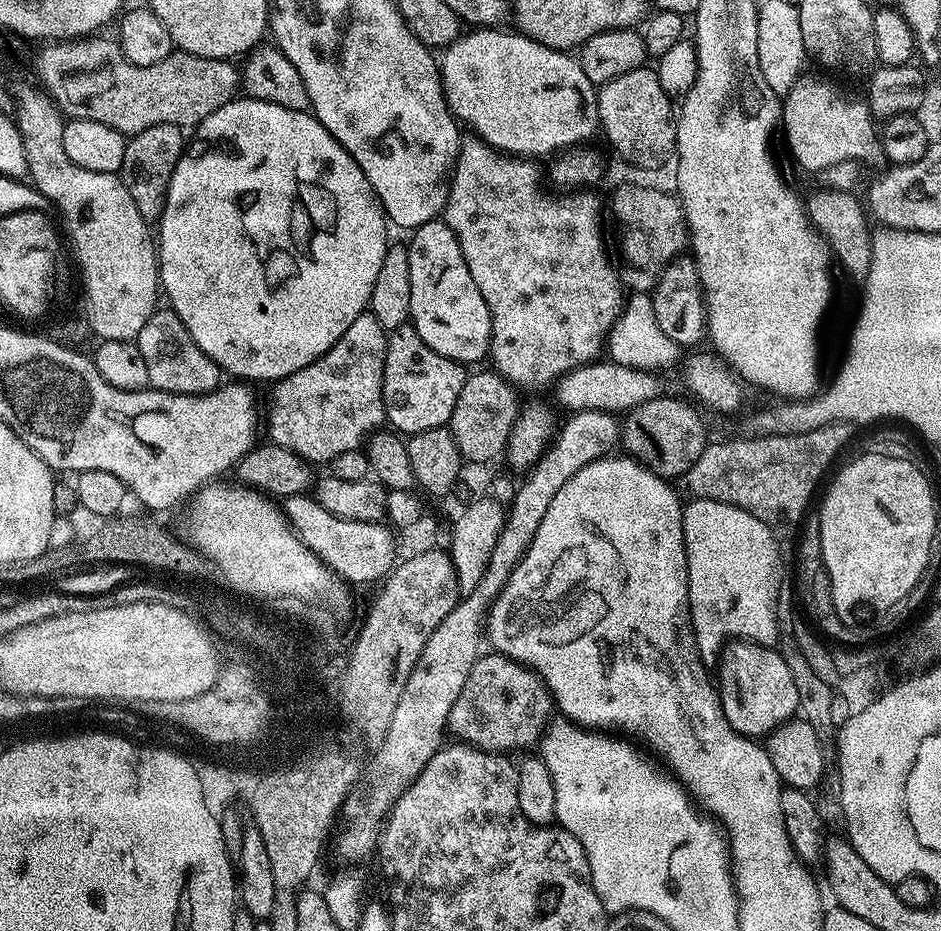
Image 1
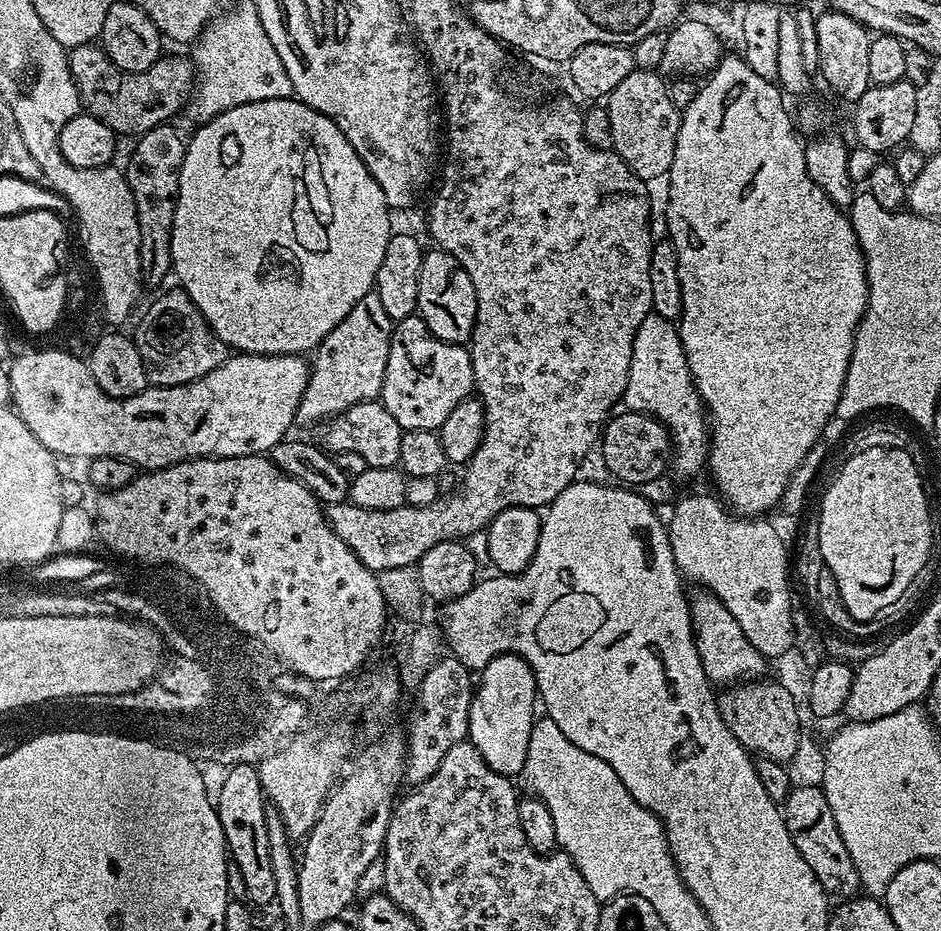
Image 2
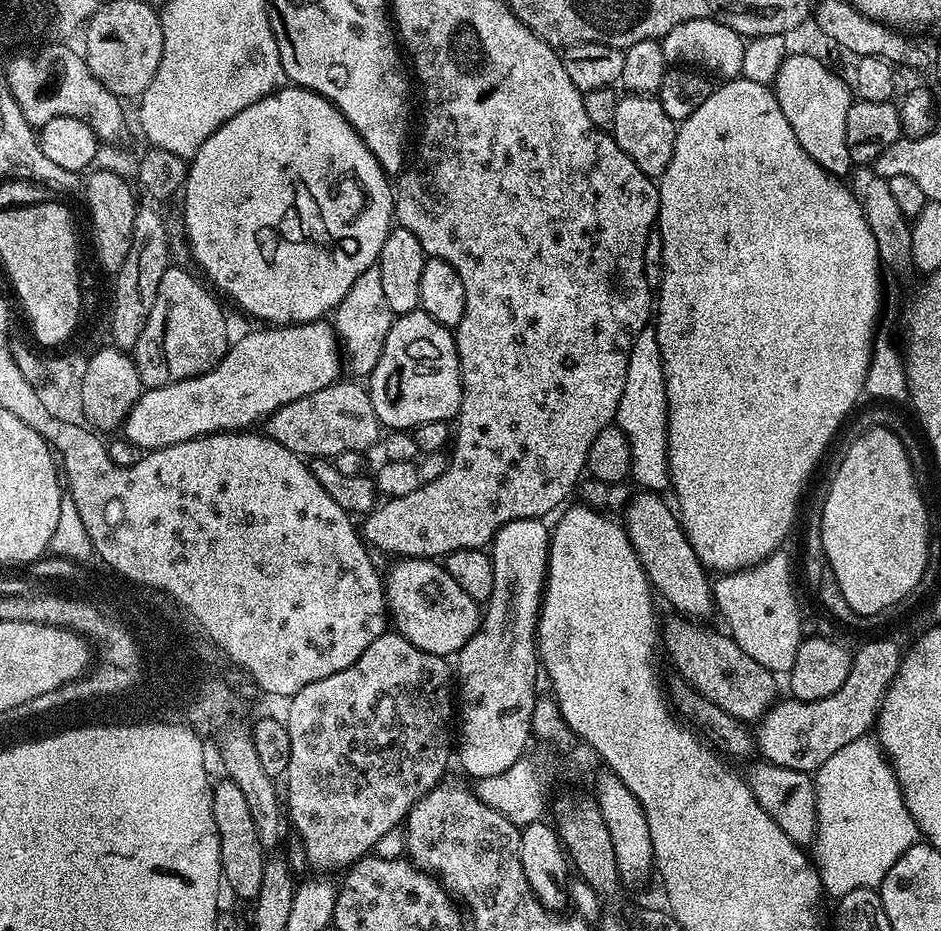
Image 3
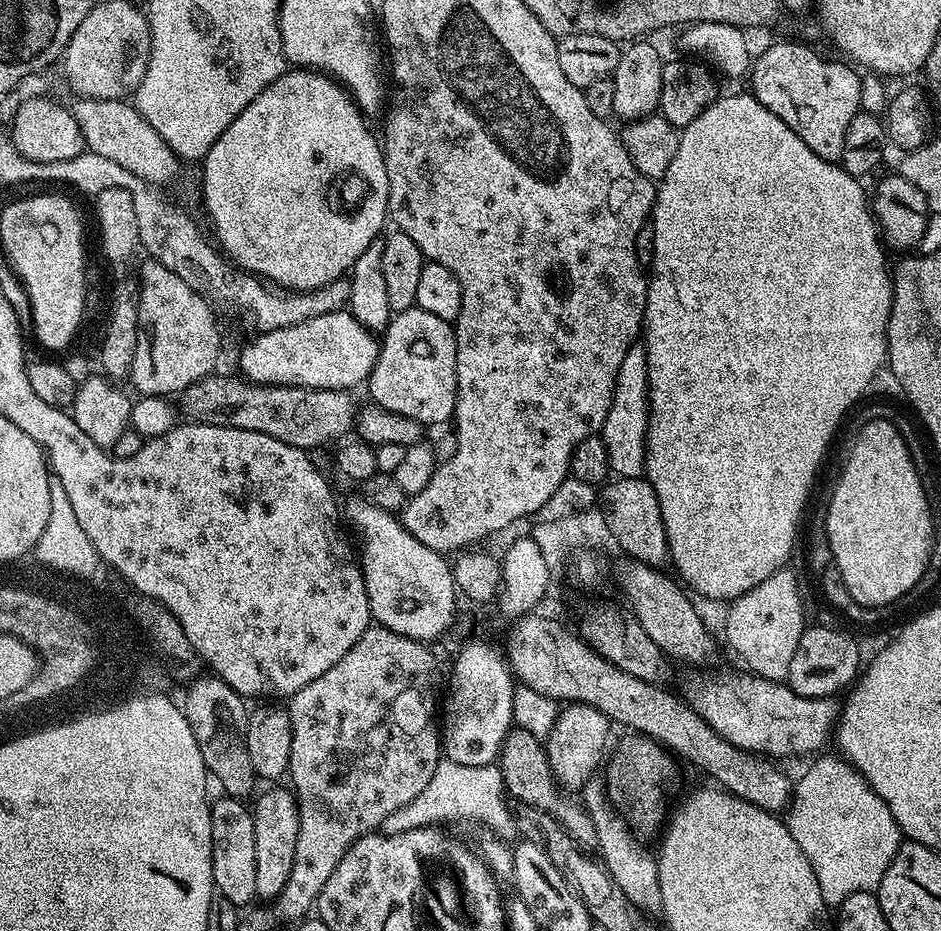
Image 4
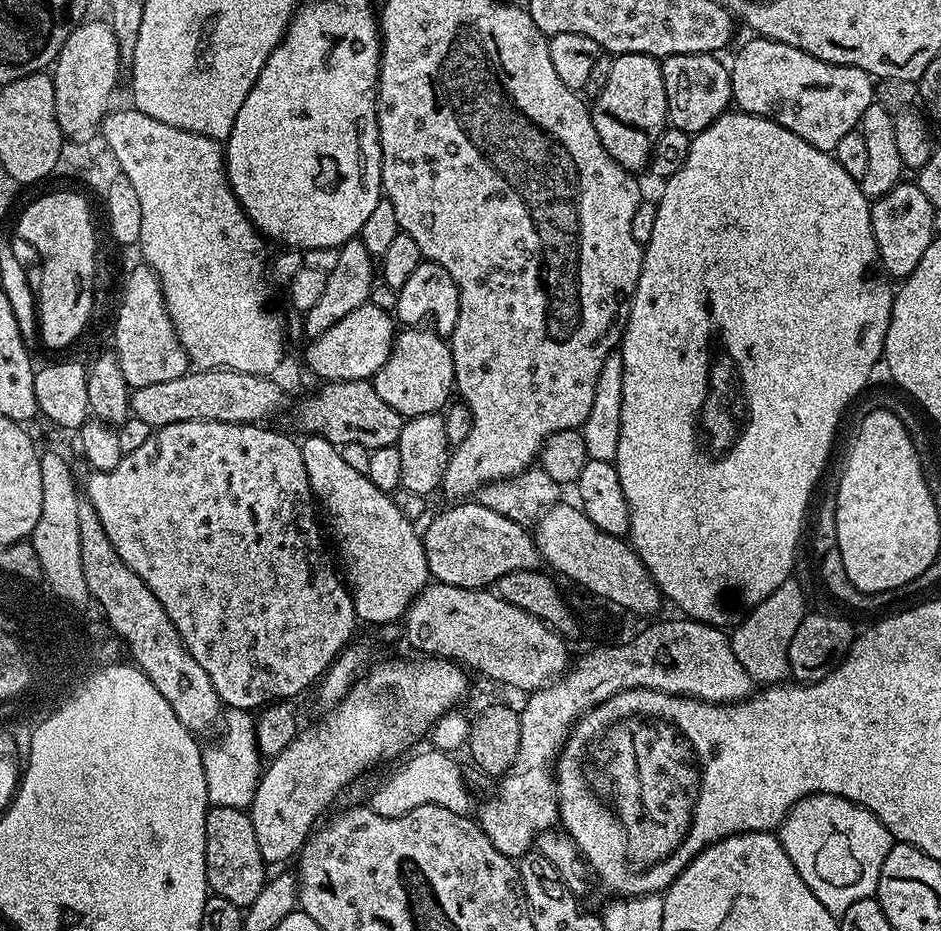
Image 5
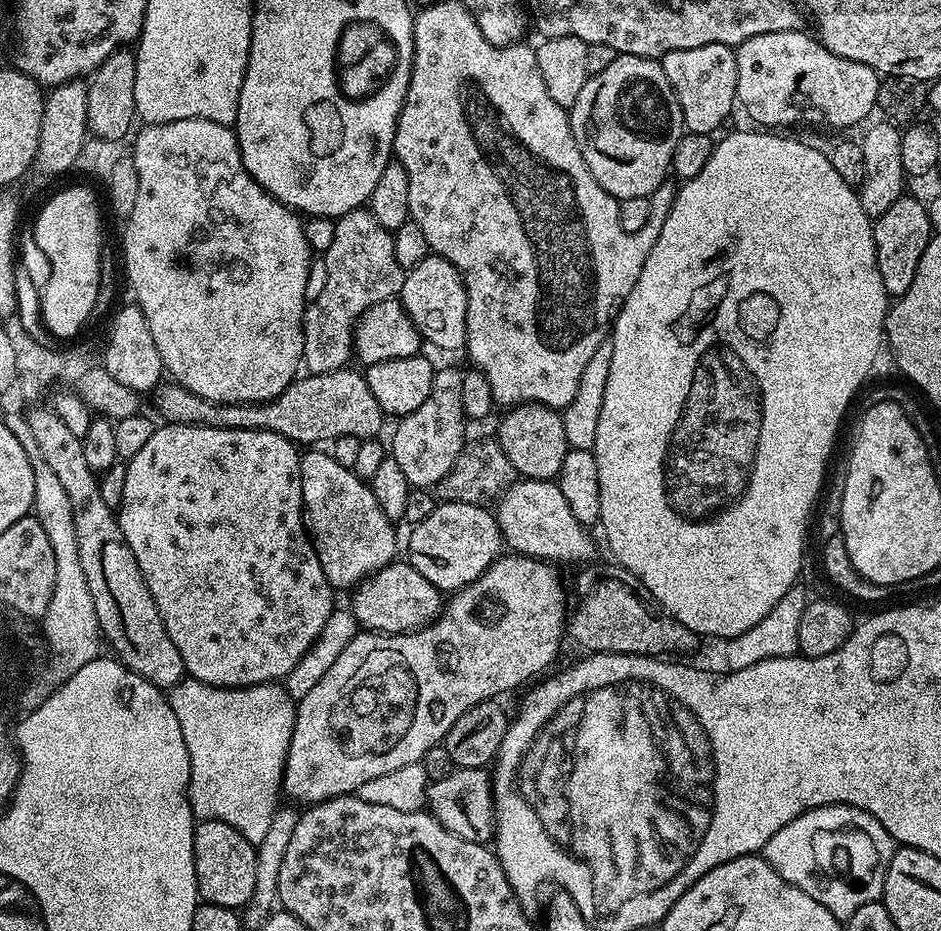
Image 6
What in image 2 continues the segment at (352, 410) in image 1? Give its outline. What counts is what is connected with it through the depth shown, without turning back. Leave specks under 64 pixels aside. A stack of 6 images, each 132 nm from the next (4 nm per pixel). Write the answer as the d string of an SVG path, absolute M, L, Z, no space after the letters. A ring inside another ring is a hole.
M375 290L358 298L354 310L311 353L308 385L296 411L297 425L319 425L358 402L375 400L383 393L393 327L394 321L386 314Z

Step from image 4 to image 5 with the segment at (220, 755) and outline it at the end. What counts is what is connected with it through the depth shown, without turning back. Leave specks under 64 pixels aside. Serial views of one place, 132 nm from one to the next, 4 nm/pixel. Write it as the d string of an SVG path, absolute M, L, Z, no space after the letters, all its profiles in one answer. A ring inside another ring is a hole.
M82 502L78 506L78 530L78 538L82 541L82 574L86 574L88 594L93 601L97 600L100 603L108 628L119 637L125 649L128 647L132 651L131 663L139 668L142 674L146 674L150 682L154 682L154 690L158 690L158 694L166 698L168 707L176 715L176 719L182 722L182 726L192 734L206 731L222 716L222 705L214 690L214 682L210 682L210 674L206 674L206 670L202 670L202 666L194 662L174 622L170 622L162 602L158 602L158 598L154 598L146 582L142 582L142 578L138 578L138 574L134 574L134 570L130 570L130 566L122 562L118 550L114 550L114 542L110 542L110 538L106 536L106 530L102 528L102 522L92 504Z

